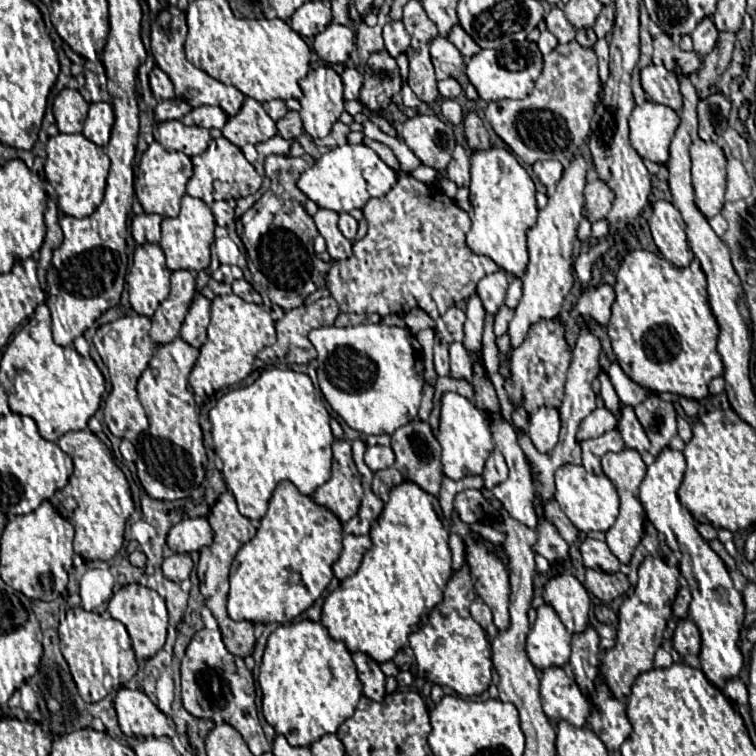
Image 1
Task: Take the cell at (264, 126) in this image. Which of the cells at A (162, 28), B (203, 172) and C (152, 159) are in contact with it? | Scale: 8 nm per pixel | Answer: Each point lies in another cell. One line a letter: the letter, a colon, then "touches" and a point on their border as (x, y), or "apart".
A: touches (239, 109)
B: touches (231, 142)
C: apart

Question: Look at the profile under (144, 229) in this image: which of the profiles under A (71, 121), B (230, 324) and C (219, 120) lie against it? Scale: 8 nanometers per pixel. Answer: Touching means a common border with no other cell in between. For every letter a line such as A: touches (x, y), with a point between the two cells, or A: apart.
A: apart
B: apart
C: apart

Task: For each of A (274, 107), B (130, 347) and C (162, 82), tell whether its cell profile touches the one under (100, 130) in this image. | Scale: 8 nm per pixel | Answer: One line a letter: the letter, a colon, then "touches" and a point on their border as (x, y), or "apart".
A: apart
B: apart
C: apart

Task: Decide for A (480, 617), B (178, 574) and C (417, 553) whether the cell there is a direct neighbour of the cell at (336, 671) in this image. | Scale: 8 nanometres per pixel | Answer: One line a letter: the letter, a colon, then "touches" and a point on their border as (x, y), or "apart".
A: apart
B: apart
C: touches (335, 639)

